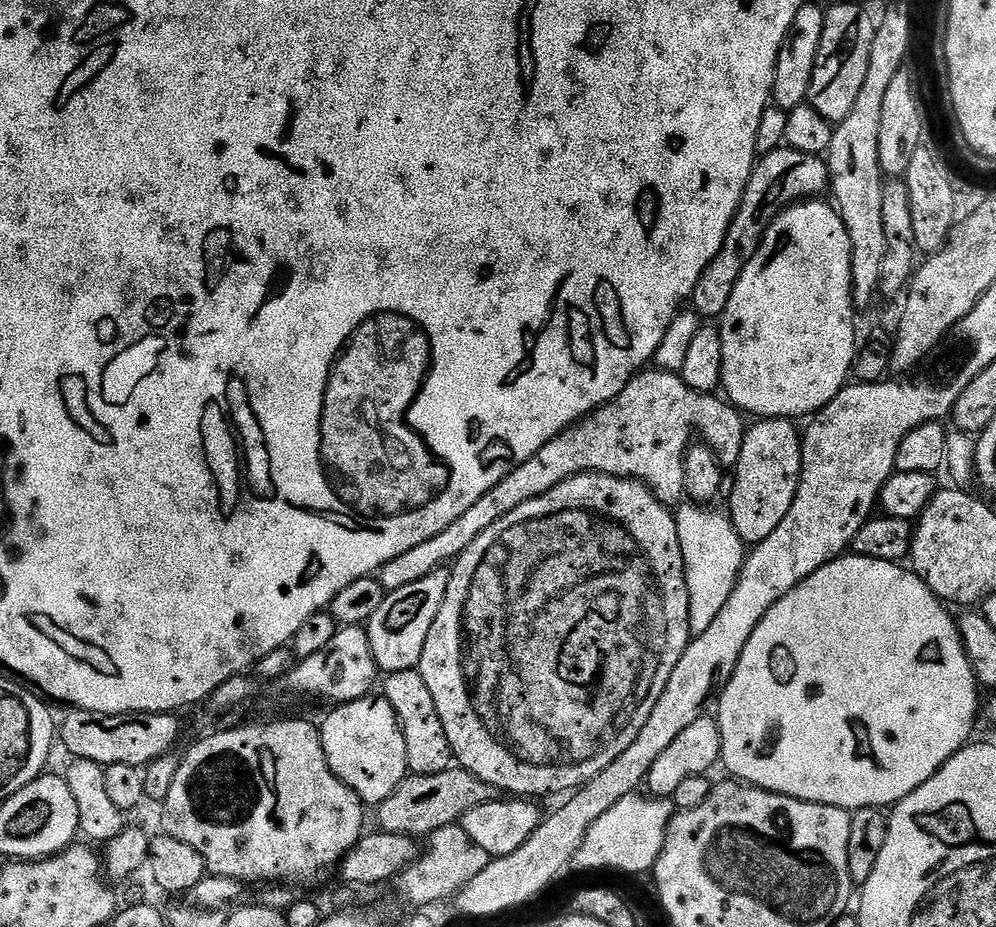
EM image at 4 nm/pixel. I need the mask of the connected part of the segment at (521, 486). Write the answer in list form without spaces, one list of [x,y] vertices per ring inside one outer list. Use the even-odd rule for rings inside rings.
[[[663,370],[648,371],[637,372],[611,402],[603,404],[601,408],[595,408],[589,416],[585,416],[583,420],[573,424],[550,442],[546,442],[546,446],[542,446],[542,450],[538,450],[534,458],[510,470],[510,474],[506,474],[506,478],[502,478],[502,482],[494,486],[494,490],[486,490],[486,494],[482,494],[482,498],[478,498],[478,502],[474,502],[474,506],[470,506],[466,514],[459,516],[455,522],[450,522],[450,526],[446,526],[442,534],[434,534],[434,538],[429,538],[426,542],[406,550],[406,554],[398,554],[398,558],[386,562],[386,566],[382,566],[378,573],[380,585],[385,593],[402,590],[402,586],[411,586],[413,582],[418,582],[418,578],[426,578],[426,574],[445,567],[449,562],[455,562],[468,549],[470,542],[474,542],[478,534],[494,526],[498,518],[504,518],[506,514],[510,514],[510,510],[522,506],[522,502],[528,502],[530,498],[536,498],[546,490],[552,490],[563,480],[568,480],[580,472],[605,472],[611,476],[629,476],[631,480],[641,480],[661,502],[672,506],[684,496],[684,454],[693,443],[692,435],[695,432],[700,435],[697,437],[716,453],[716,459],[721,465],[735,465],[744,441],[745,417],[727,399],[716,394],[695,392],[690,386],[686,386],[686,382],[677,373]]]

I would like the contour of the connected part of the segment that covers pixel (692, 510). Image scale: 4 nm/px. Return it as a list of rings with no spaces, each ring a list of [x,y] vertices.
[[[684,502],[674,512],[678,526],[678,546],[682,546],[686,570],[690,598],[688,625],[693,637],[704,633],[710,627],[710,622],[718,618],[718,610],[726,606],[726,598],[730,598],[734,590],[746,555],[744,539],[734,530],[731,519],[723,511],[715,512],[714,509],[695,502]]]

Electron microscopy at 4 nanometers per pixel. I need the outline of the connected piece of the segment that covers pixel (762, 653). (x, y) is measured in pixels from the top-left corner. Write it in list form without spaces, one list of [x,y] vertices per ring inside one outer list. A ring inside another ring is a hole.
[[[845,554],[810,574],[810,578],[794,586],[786,598],[774,602],[774,606],[766,610],[766,618],[762,618],[754,634],[750,634],[750,642],[746,642],[746,650],[742,650],[742,658],[738,658],[734,674],[719,693],[720,709],[714,712],[714,719],[720,723],[722,734],[720,758],[723,767],[728,767],[729,777],[795,800],[849,810],[888,810],[918,790],[918,786],[925,784],[954,753],[973,739],[972,727],[976,724],[976,711],[980,708],[980,696],[976,693],[978,681],[964,649],[957,621],[954,616],[952,620],[947,612],[949,609],[931,592],[930,586],[922,578],[907,567],[900,567],[904,566]]]

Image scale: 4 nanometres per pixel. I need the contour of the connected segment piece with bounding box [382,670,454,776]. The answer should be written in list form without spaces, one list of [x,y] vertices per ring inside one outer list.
[[[402,670],[390,672],[383,677],[382,694],[394,706],[394,714],[400,720],[400,729],[406,738],[406,758],[408,771],[413,776],[442,774],[442,770],[453,767],[454,757],[446,730],[442,730],[442,718],[438,718],[438,706],[434,706],[434,694],[426,682],[422,682],[419,670]]]

